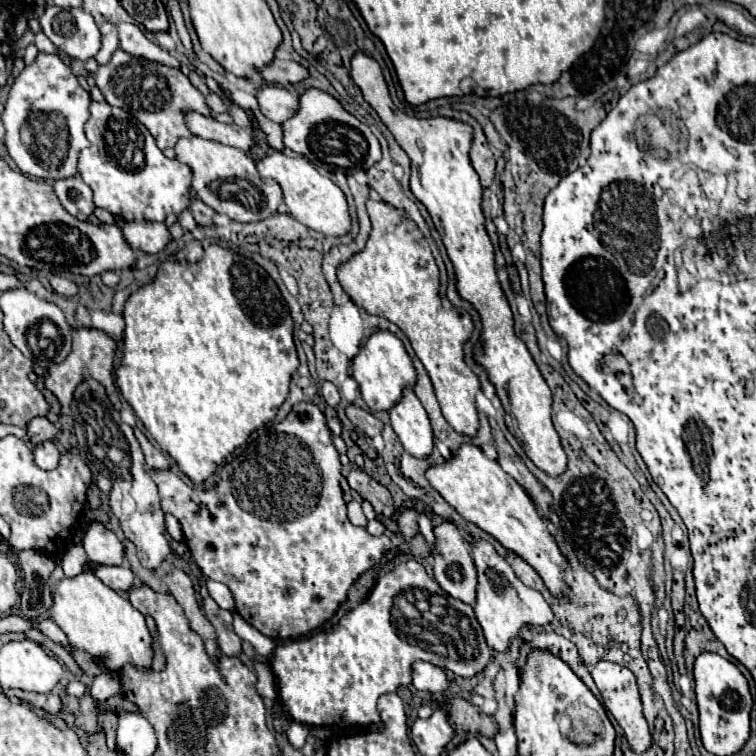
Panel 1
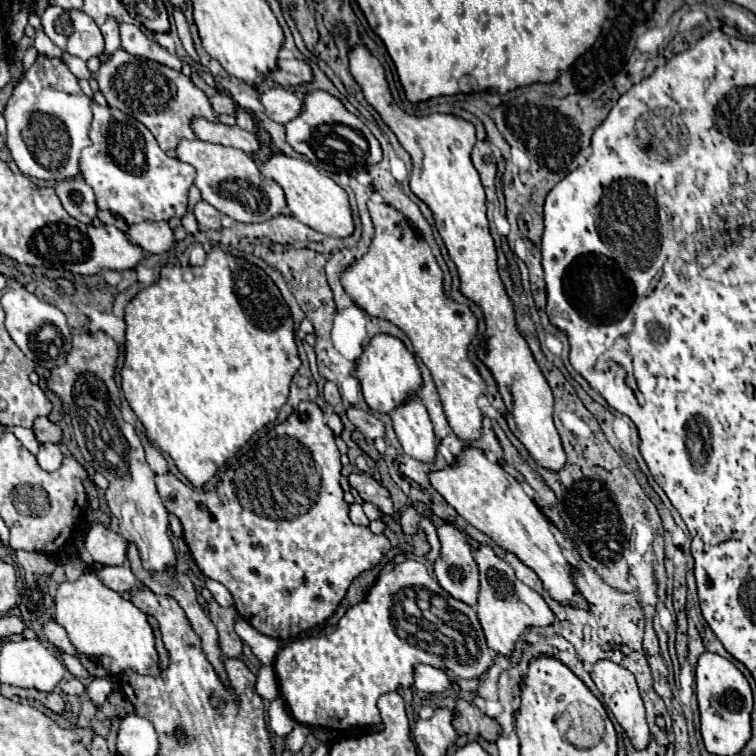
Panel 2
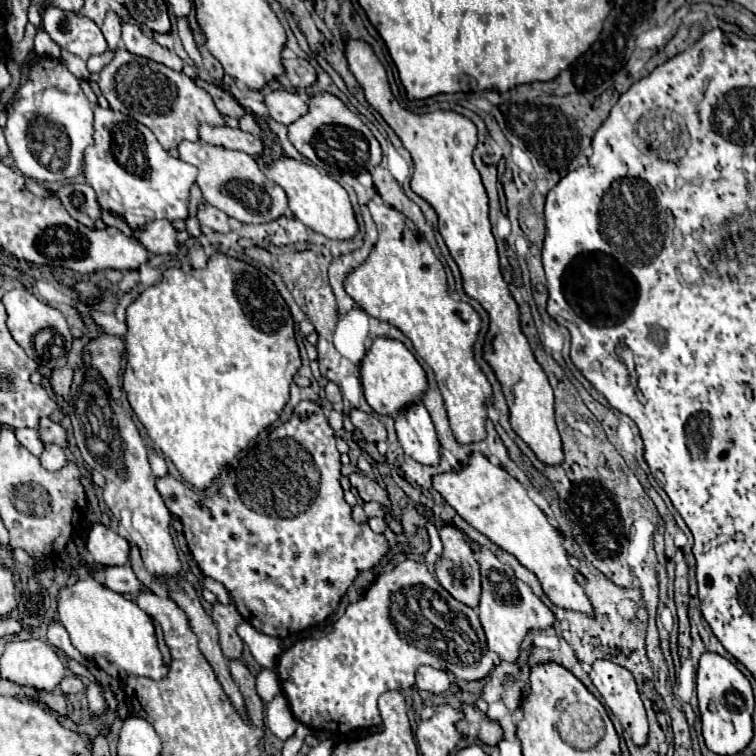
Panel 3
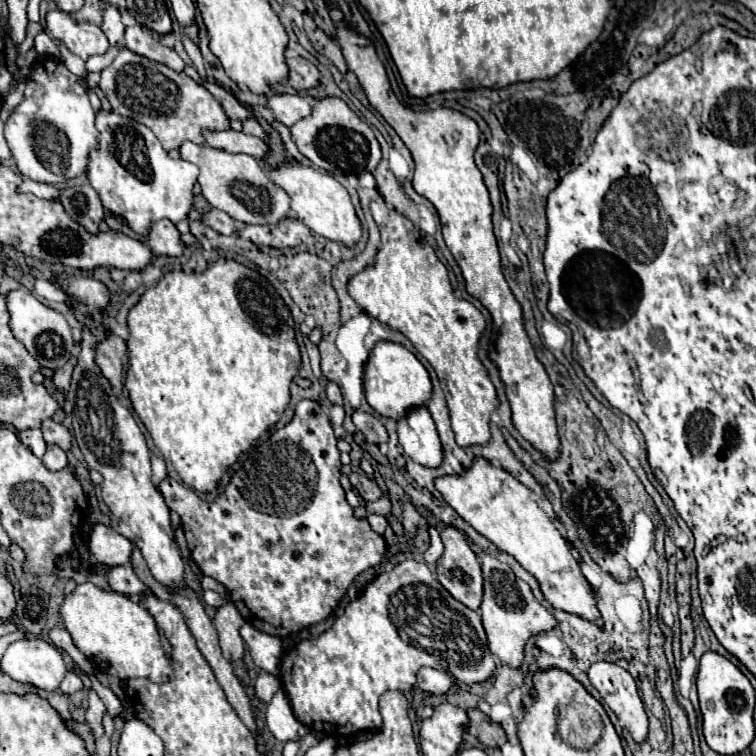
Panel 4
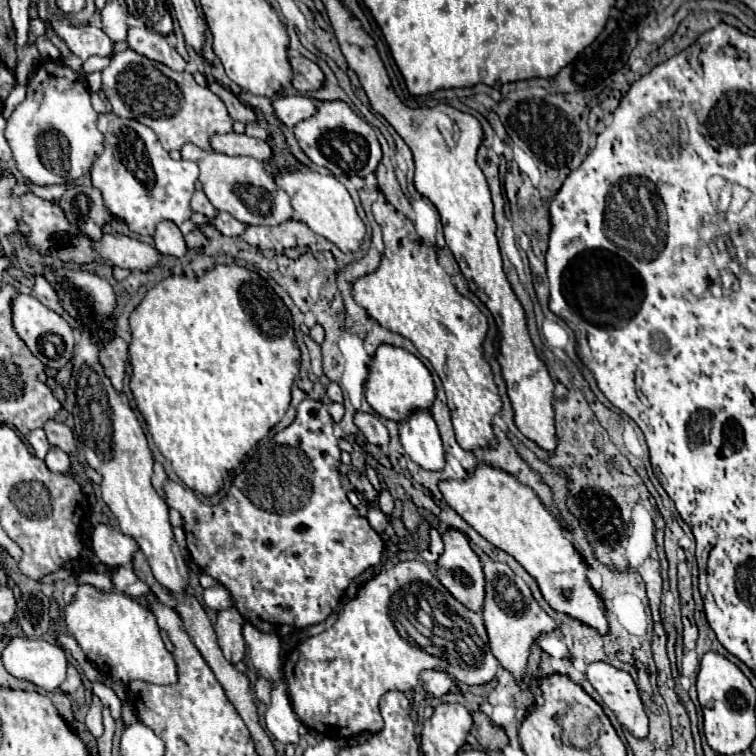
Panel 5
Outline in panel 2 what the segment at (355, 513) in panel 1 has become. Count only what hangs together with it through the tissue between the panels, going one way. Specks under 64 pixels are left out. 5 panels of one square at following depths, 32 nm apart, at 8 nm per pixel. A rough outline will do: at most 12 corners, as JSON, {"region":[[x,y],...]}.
{"region":[[358,502],[350,504],[350,520],[368,526],[368,518]]}

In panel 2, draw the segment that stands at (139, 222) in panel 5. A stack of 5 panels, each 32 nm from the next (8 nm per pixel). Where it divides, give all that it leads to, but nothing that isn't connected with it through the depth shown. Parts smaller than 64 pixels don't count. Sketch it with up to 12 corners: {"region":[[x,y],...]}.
{"region":[[92,102],[80,174],[128,224],[182,218],[196,172]]}

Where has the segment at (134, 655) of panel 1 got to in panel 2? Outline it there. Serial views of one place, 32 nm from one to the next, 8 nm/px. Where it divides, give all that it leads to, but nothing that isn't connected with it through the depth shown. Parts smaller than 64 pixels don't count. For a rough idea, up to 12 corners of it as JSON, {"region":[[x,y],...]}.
{"region":[[94,572],[58,586],[52,616],[108,674],[158,674],[154,634]]}

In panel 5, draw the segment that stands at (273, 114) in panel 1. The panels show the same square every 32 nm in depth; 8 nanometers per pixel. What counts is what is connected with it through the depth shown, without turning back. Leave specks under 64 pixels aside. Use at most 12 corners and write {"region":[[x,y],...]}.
{"region":[[308,96],[272,98],[274,114],[288,128],[316,112]]}

